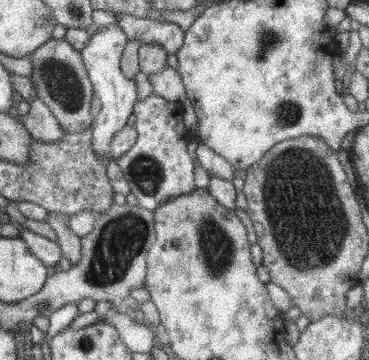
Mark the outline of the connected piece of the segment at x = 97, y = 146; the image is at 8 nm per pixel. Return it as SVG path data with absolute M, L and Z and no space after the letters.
M110 24L90 36L85 48L80 51L83 62L93 85L93 95L100 100L100 111L94 118L92 128L92 147L97 155L103 155L107 159L114 159L110 142L114 136L128 123L128 117L133 113L136 103L136 82L134 79L126 79L122 73L120 64L125 45L126 34L117 24Z

